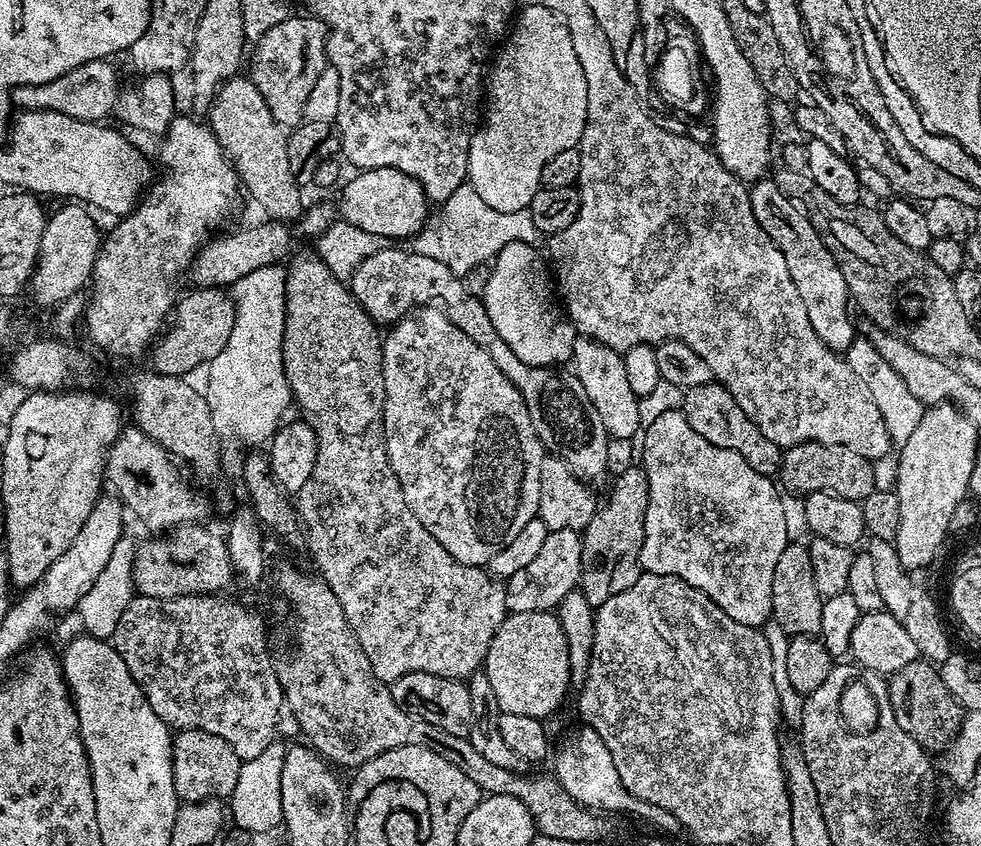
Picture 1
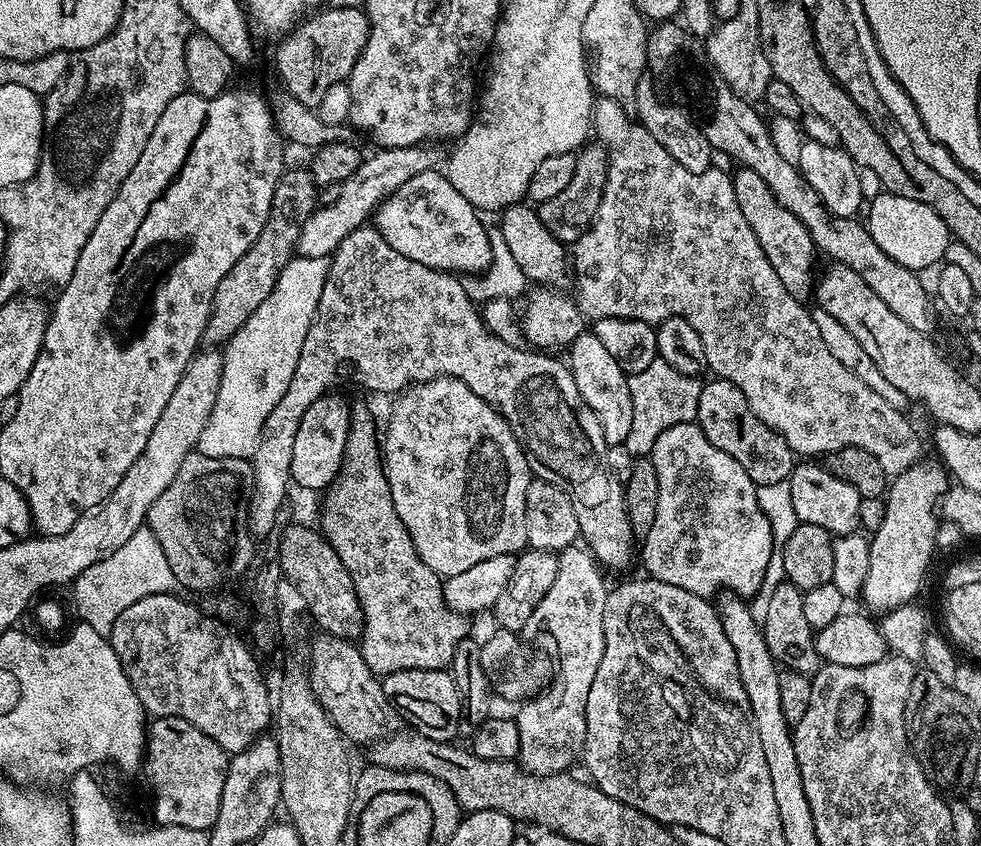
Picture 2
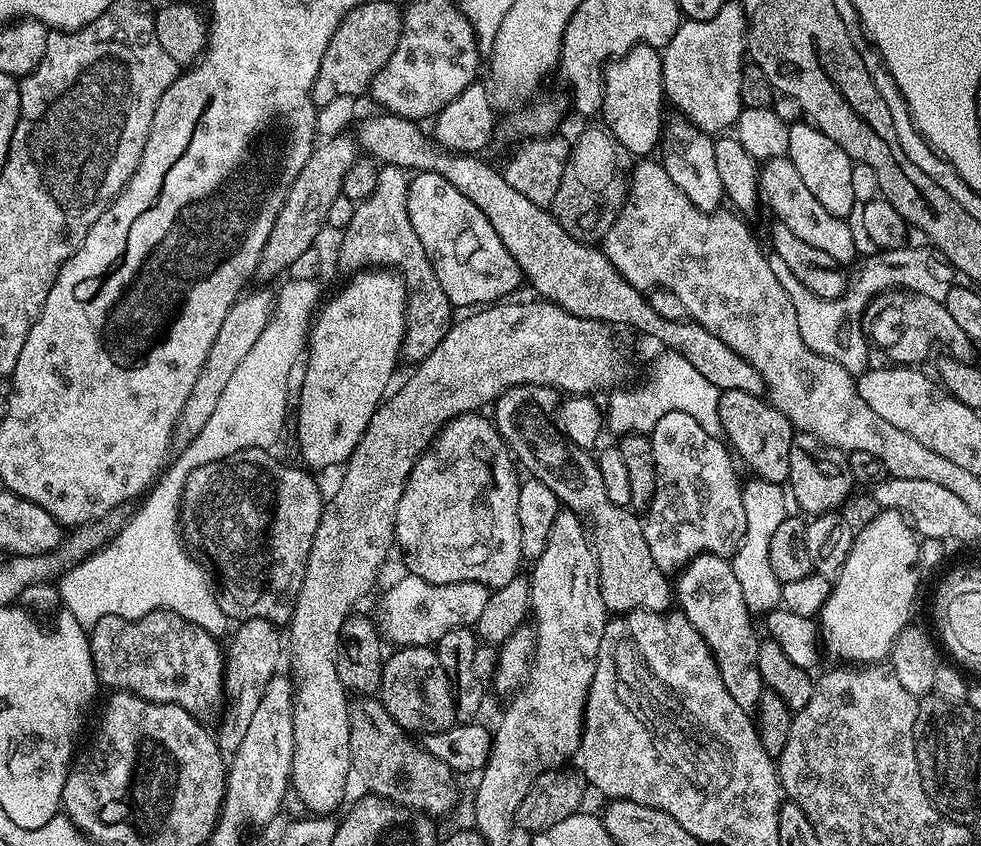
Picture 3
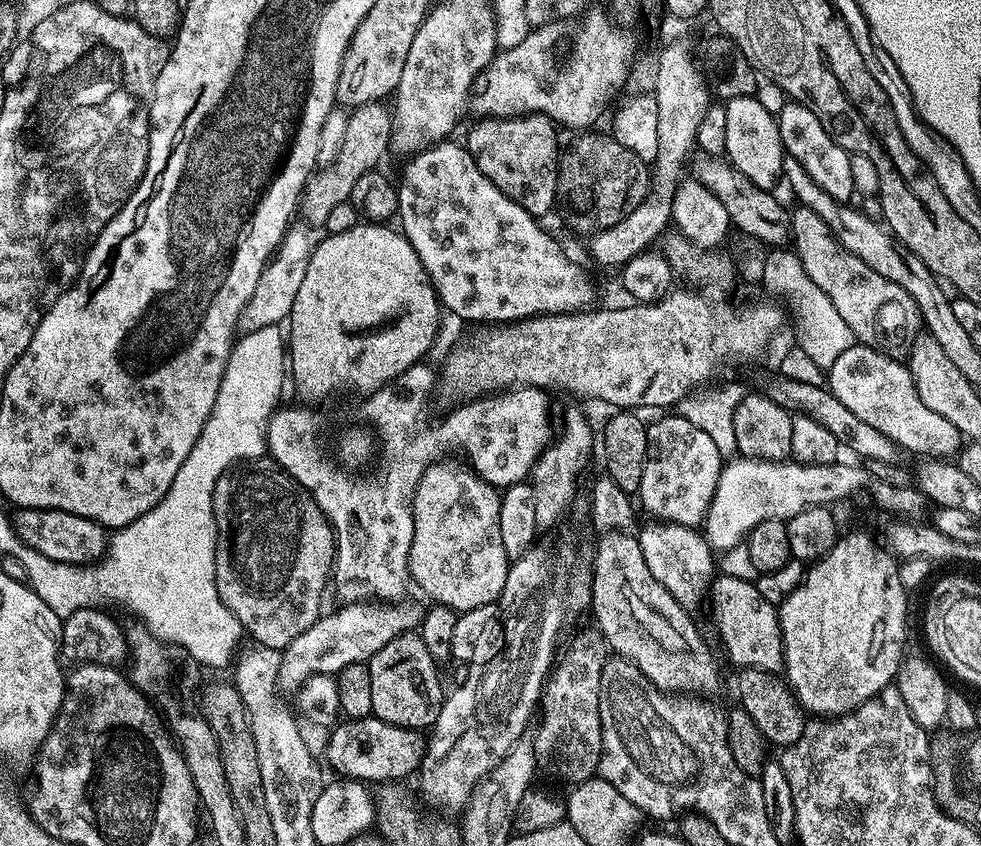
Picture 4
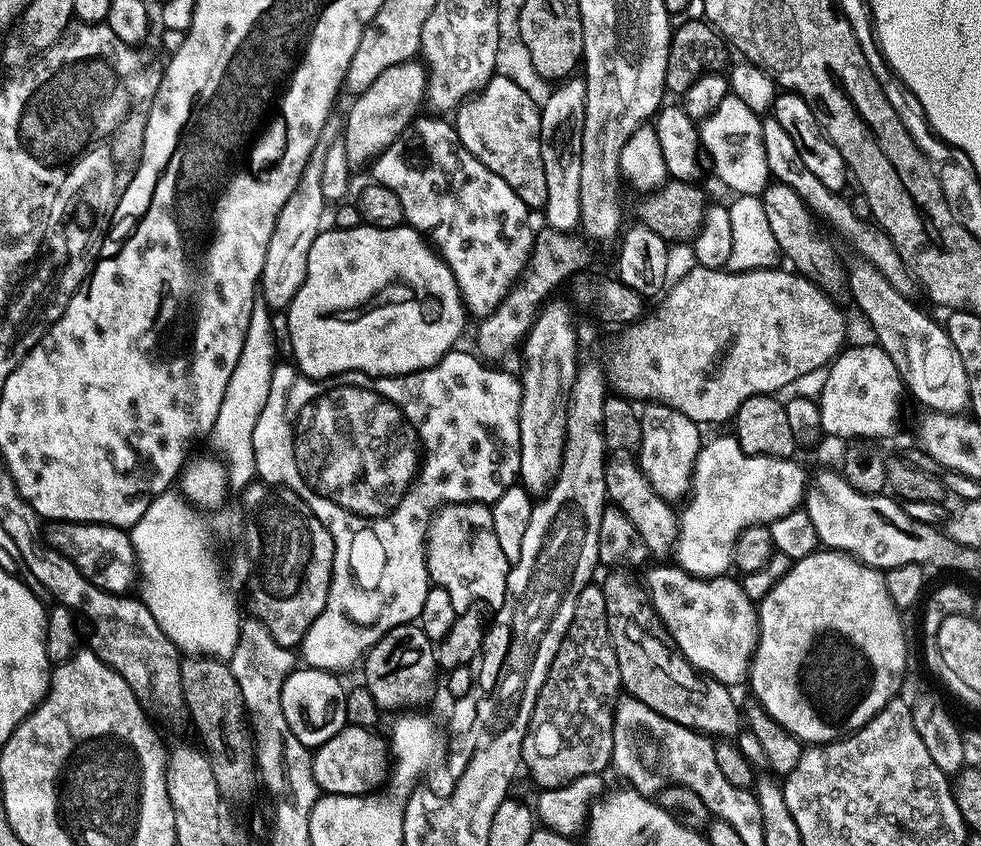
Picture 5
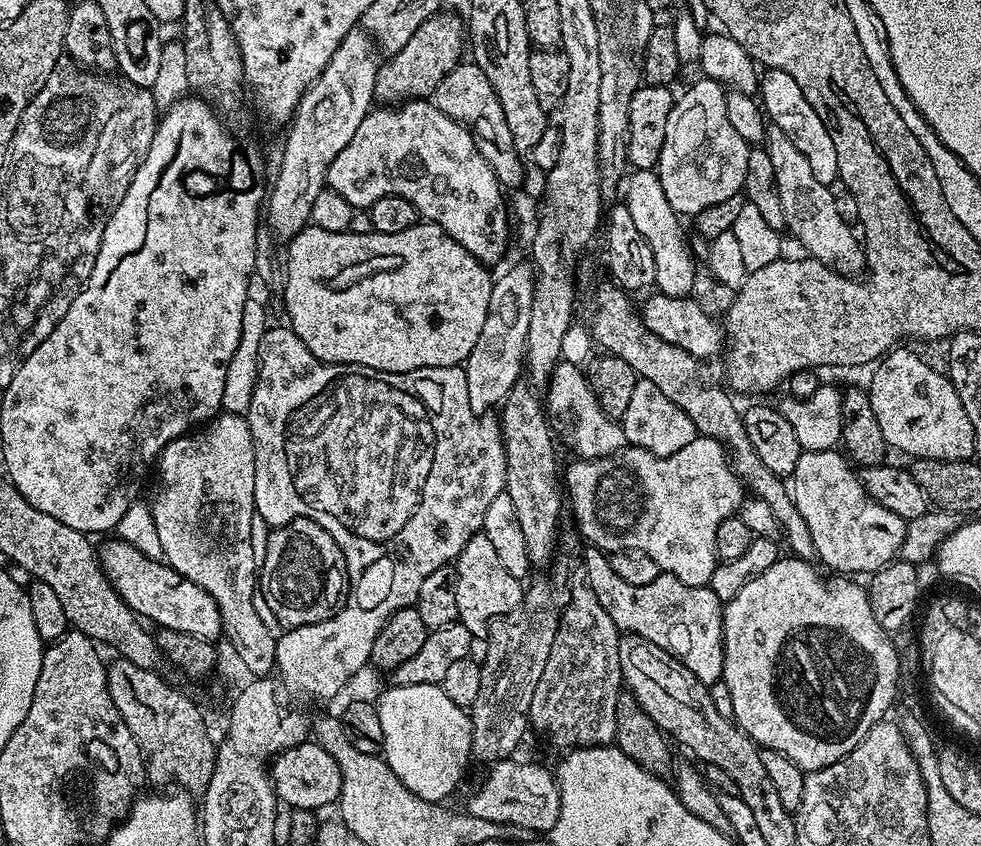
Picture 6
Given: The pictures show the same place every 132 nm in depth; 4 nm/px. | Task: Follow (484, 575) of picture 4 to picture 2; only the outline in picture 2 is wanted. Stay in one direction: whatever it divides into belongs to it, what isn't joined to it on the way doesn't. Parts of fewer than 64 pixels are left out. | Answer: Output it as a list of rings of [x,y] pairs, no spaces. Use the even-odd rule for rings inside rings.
[[[437,378],[417,382],[405,388],[393,400],[396,401],[393,402],[392,413],[388,416],[388,433],[383,433],[382,436],[384,473],[388,476],[388,485],[396,513],[402,518],[416,549],[426,564],[439,573],[442,578],[447,578],[460,574],[469,569],[470,566],[475,566],[478,562],[483,562],[488,558],[497,557],[500,554],[519,554],[525,551],[528,542],[528,535],[526,534],[526,490],[534,477],[528,468],[528,456],[504,415],[496,411],[478,394],[470,391],[463,381],[455,378]]]

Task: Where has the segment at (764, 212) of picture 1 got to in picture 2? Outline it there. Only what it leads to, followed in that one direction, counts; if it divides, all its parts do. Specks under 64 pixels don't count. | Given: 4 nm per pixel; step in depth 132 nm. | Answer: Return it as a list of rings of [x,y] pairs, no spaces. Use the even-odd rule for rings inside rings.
[[[737,167],[732,176],[734,186],[734,198],[738,198],[738,206],[742,210],[742,215],[746,217],[746,222],[750,222],[750,230],[754,230],[754,238],[766,250],[766,258],[770,258],[770,266],[774,266],[774,274],[778,274],[782,286],[790,290],[794,299],[804,302],[813,295],[814,285],[818,279],[818,267],[816,268],[816,256],[818,249],[810,238],[810,230],[774,198],[770,192],[770,186],[762,182],[759,174],[754,174],[754,170]]]

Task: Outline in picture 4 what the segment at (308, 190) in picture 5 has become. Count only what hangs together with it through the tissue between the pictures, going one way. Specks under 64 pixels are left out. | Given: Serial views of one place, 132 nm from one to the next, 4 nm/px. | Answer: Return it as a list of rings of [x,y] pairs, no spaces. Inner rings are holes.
[[[296,222],[284,233],[284,241],[268,261],[264,273],[258,278],[258,286],[254,286],[254,294],[250,294],[250,302],[246,302],[242,310],[239,327],[244,332],[280,326],[291,317],[294,298],[302,286],[302,278],[306,278],[306,266],[312,257],[314,239],[311,231],[313,229],[307,223]]]

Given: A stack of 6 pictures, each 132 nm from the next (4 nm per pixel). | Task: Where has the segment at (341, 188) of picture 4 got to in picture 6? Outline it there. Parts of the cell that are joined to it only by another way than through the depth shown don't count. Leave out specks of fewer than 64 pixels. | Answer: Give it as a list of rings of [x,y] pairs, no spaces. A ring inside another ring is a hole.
[[[441,10],[426,18],[410,37],[410,42],[377,67],[374,97],[381,105],[396,106],[401,102],[431,97],[444,75],[461,63],[463,56],[460,55],[466,52],[466,24],[461,17],[459,20],[448,11]]]

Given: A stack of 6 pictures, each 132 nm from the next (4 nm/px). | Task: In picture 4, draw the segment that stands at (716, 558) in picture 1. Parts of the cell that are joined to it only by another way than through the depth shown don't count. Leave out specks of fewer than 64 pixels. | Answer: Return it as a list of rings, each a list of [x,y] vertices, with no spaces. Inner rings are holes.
[[[677,414],[661,416],[661,420],[648,424],[648,457],[642,470],[638,502],[657,521],[696,528],[703,525],[708,503],[714,498],[722,457],[709,434],[687,418]]]

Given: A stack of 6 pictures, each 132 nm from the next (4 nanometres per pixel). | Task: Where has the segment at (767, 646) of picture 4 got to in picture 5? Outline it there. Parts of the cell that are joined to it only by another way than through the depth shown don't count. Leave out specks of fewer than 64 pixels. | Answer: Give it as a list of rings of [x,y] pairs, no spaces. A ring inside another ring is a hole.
[[[669,564],[647,569],[646,596],[663,631],[697,672],[719,684],[743,685],[748,679],[748,666],[760,632],[757,605],[746,598],[743,583],[739,579],[731,580],[731,575],[697,578]]]

